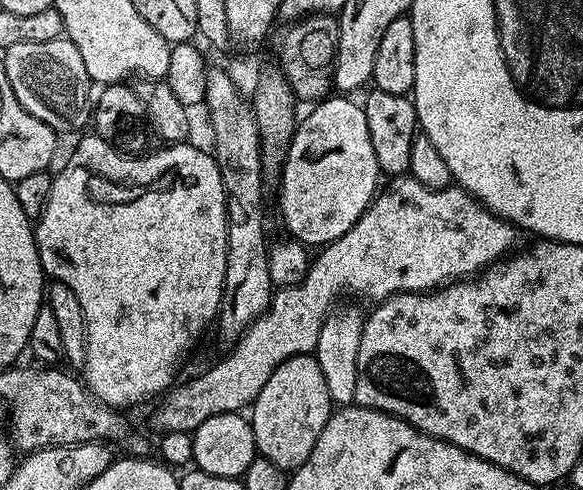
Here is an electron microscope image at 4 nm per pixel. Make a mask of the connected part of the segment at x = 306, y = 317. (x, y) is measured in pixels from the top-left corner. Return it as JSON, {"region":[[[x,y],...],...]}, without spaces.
{"region":[[[402,175],[388,182],[390,185],[376,194],[369,208],[356,223],[339,239],[324,246],[321,253],[312,258],[305,280],[298,285],[278,288],[273,294],[269,308],[255,324],[236,342],[237,347],[223,360],[211,366],[206,373],[190,381],[174,384],[156,402],[157,425],[161,433],[183,431],[192,434],[211,415],[236,413],[252,406],[254,399],[263,391],[263,383],[271,379],[275,367],[301,353],[312,354],[317,348],[319,331],[331,311],[329,305],[333,296],[343,285],[369,285],[373,281],[373,293],[377,299],[384,299],[396,292],[429,291],[442,286],[450,279],[463,279],[486,265],[504,256],[513,243],[514,226],[502,221],[496,213],[490,213],[476,197],[460,187],[428,189],[415,178]]]}

